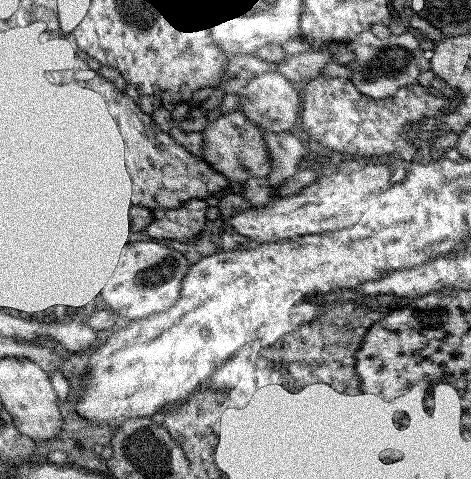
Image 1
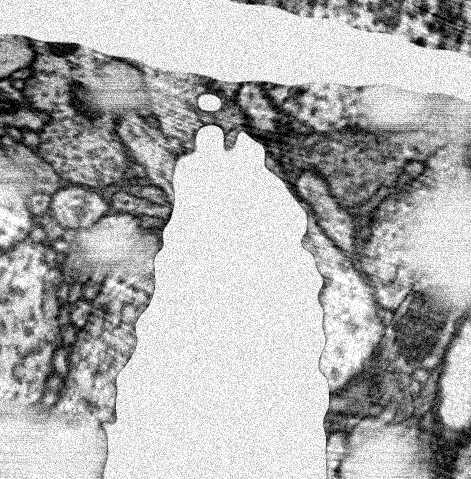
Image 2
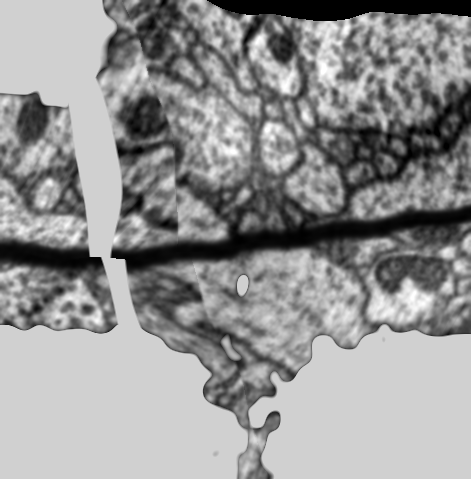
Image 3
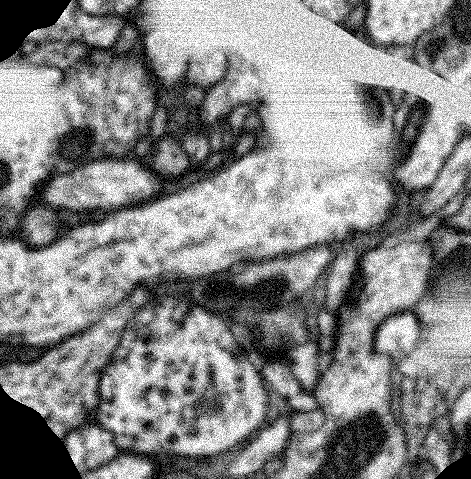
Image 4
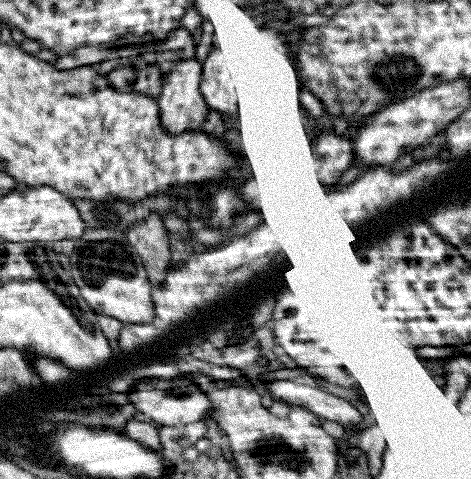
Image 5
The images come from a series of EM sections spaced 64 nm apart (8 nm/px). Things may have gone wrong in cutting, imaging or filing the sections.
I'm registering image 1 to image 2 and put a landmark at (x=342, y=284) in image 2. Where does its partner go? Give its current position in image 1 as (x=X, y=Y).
(x=197, y=354)

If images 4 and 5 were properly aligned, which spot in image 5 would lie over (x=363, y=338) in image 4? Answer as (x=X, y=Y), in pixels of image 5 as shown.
(x=192, y=387)

